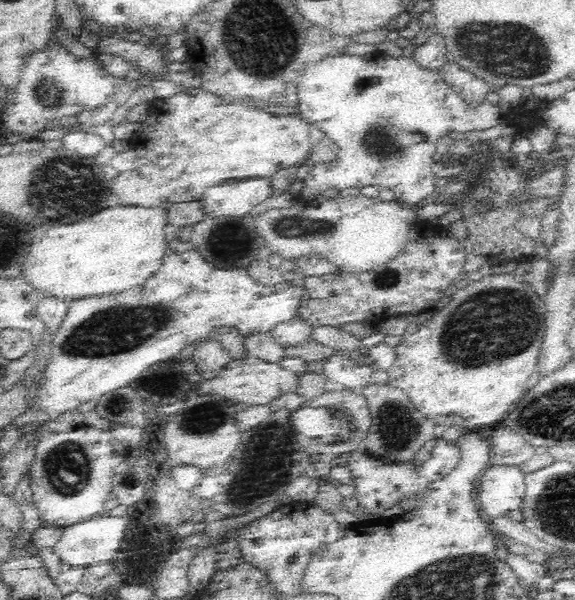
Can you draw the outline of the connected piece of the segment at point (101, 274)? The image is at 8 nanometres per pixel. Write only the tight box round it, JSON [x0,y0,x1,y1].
[19,200,205,300]

